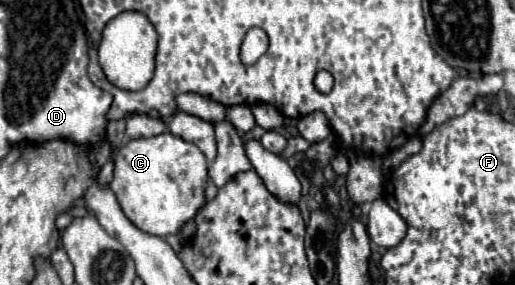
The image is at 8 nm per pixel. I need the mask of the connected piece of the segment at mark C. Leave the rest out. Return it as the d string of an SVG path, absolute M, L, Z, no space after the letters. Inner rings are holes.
M162 132L152 138L130 140L114 156L114 178L110 188L132 224L154 236L178 234L204 204L208 182L206 156L190 142Z

